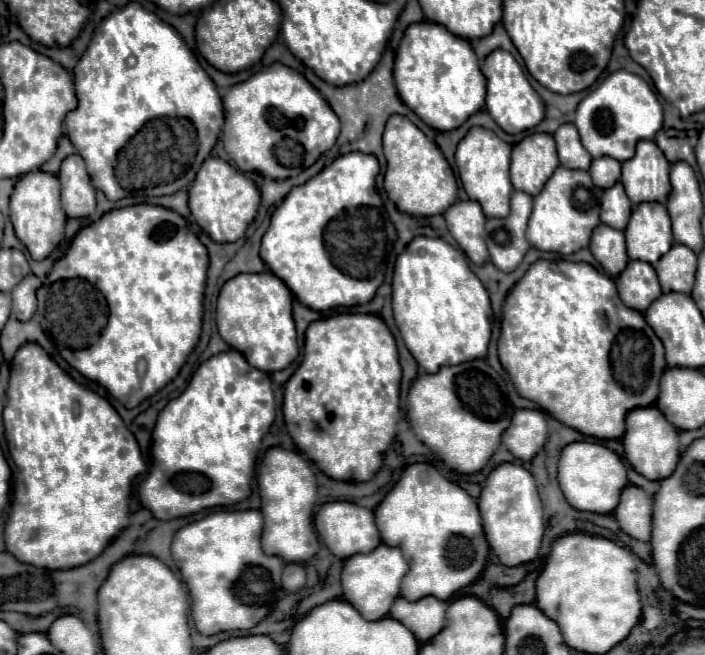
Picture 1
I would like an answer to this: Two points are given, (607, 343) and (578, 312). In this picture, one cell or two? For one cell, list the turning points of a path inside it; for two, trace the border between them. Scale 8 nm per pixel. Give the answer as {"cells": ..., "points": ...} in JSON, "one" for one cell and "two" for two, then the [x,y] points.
{"cells":"one","points":[[592,328]]}

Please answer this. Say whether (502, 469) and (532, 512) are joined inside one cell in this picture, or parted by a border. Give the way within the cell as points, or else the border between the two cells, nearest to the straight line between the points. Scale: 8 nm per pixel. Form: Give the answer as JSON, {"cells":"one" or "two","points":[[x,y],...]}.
{"cells":"one","points":[[527,479]]}

